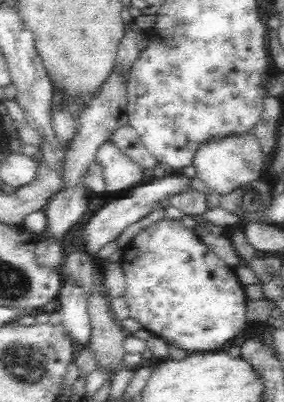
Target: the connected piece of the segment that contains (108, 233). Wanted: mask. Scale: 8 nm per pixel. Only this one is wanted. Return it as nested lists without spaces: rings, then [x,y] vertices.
[[[166,174],[162,178],[156,178],[151,182],[144,183],[140,186],[133,187],[127,192],[127,196],[119,196],[109,200],[102,208],[99,208],[89,222],[83,226],[79,234],[79,241],[85,252],[95,256],[108,242],[116,240],[127,227],[133,223],[139,222],[150,212],[165,205],[167,199],[174,194],[179,194],[179,191],[191,189],[191,181],[193,178],[185,177],[181,174]]]

